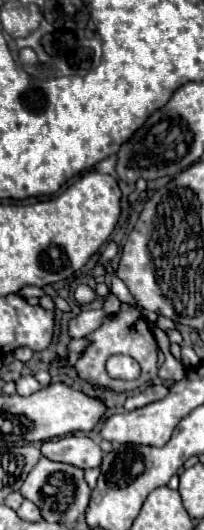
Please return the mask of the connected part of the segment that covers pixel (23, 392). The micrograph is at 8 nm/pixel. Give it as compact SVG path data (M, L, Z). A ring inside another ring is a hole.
M24 374L18 382L16 382L16 392L20 394L20 396L30 396L30 394L34 394L36 390L40 390L42 386L36 382L36 378L32 376L32 374Z

